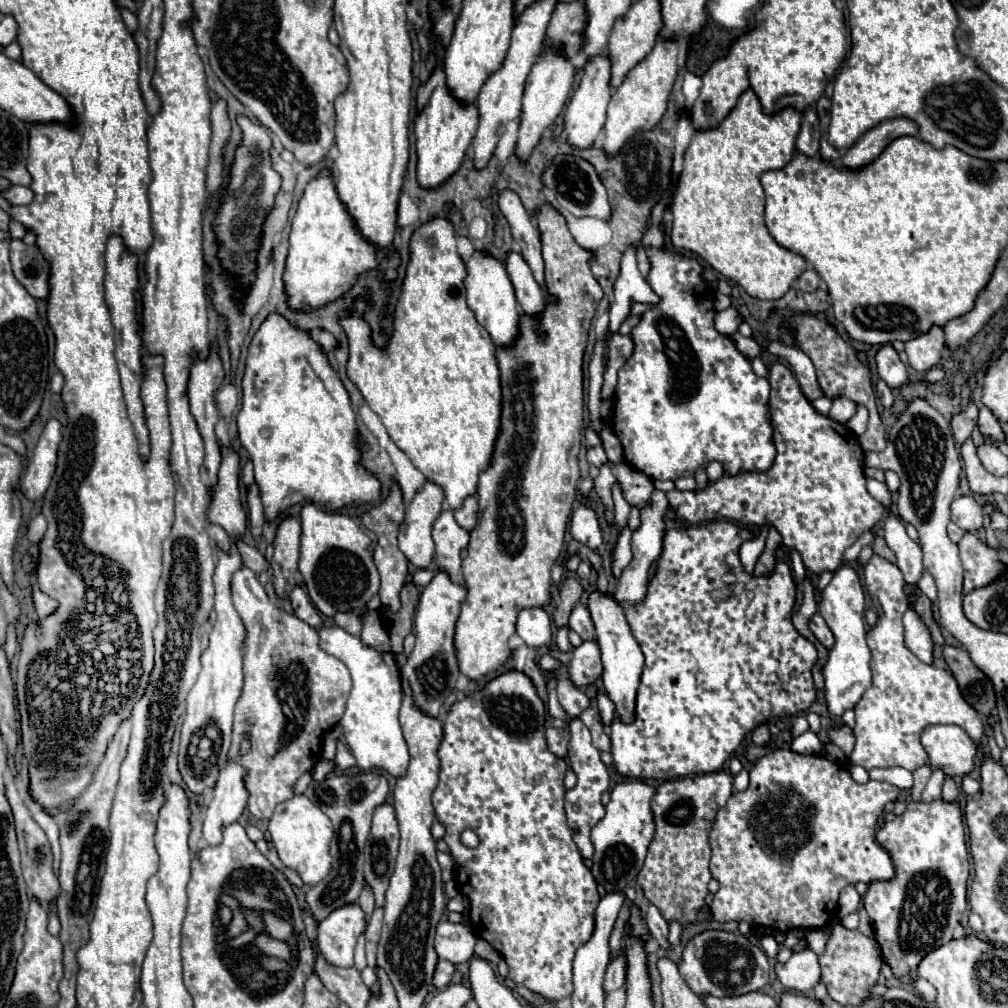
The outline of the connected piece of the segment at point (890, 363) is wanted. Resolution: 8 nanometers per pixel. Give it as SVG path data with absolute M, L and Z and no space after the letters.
M890 344L880 346L874 360L876 360L876 368L878 368L880 378L886 380L886 384L890 388L900 388L908 380L906 366L900 362L898 352Z

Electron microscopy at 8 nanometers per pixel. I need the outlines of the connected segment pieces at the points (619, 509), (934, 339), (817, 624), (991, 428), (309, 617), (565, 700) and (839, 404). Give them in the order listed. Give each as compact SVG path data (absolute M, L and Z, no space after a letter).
M620 482L614 484L612 488L612 498L614 498L614 520L618 524L618 528L622 528L628 520L628 514L630 514L630 504L624 500L622 496L622 488L620 488Z
M930 326L930 330L926 334L920 334L906 342L906 354L908 354L910 366L920 372L934 368L940 362L944 346L946 346L944 328Z
M816 614L812 620L810 620L810 630L814 632L814 636L830 650L834 646L834 636L832 636L832 630L828 628L828 624L824 622L824 618L820 614Z
M986 406L980 408L978 428L980 428L982 434L990 434L990 436L996 438L996 440L1004 440L1004 432L1002 432L1002 428L1000 428L1000 422L996 420L996 416L994 416Z
M296 584L296 586L286 594L286 598L290 600L294 614L296 614L300 620L304 620L306 624L310 624L312 628L320 628L320 626L324 624L320 612L318 612L316 606L310 602L306 590L304 590L300 584Z
M558 678L556 690L560 704L572 718L578 718L578 714L590 706L590 698L586 696L586 692L580 690L570 678Z
M834 398L834 404L832 404L832 410L830 410L830 418L840 422L840 424L846 424L856 412L856 404L848 398Z

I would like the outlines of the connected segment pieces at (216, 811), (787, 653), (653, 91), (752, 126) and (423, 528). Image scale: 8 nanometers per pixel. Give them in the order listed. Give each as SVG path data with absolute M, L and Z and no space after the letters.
M228 762L220 770L212 802L206 808L202 824L202 834L208 846L218 846L222 842L224 828L240 820L248 800L248 792L244 788L242 778L244 778L244 768L236 762Z
M714 520L714 522L706 522L706 524L696 524L690 528L672 528L666 532L664 552L660 554L660 558L656 562L654 578L648 582L646 598L640 604L634 604L626 610L626 620L632 628L636 642L640 644L640 648L646 656L646 662L644 662L644 672L642 672L640 686L638 686L634 722L622 722L620 716L616 714L612 720L612 726L610 726L612 758L614 758L616 770L622 776L668 780L674 776L692 776L692 774L716 772L722 768L724 760L740 746L744 736L748 732L752 732L756 726L770 722L768 718L794 716L802 710L808 710L810 704L814 702L816 690L814 690L814 680L812 680L812 666L816 662L816 646L810 640L806 640L802 634L798 634L798 630L792 626L792 620L790 620L790 612L792 612L794 596L796 596L792 572L790 572L788 564L784 560L780 560L780 562L776 562L774 570L768 576L764 576L764 578L750 576L738 560L738 548L742 546L742 542L752 540L752 538L754 538L754 534L748 528L736 526L736 524L726 522L726 520Z
M660 38L652 48L652 52L626 74L624 82L612 94L612 100L608 104L606 138L604 138L606 154L614 156L634 132L650 130L660 122L662 114L666 112L676 72L678 72L678 40Z
M748 88L718 126L694 132L694 138L684 154L684 170L680 174L674 202L670 206L670 212L674 216L670 232L672 244L676 248L684 248L702 256L712 268L716 268L726 278L738 282L750 296L760 300L782 298L792 282L808 268L808 262L800 254L780 246L770 236L764 224L764 192L760 186L762 172L780 170L792 160L796 152L794 142L800 130L800 118L802 114L792 106L776 114L764 114L758 96L752 88Z
M426 480L422 490L416 492L416 496L412 498L412 502L406 510L406 518L404 518L400 532L398 532L398 546L416 568L428 568L432 562L432 556L434 556L432 522L438 518L438 514L442 510L442 502L444 502L444 490L440 486L436 486L434 482Z

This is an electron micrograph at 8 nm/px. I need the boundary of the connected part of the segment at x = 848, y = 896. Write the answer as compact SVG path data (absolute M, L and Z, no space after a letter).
M848 884L842 892L840 892L840 902L838 902L838 916L844 918L850 912L856 912L860 906L860 894L856 892L856 888L852 884Z

